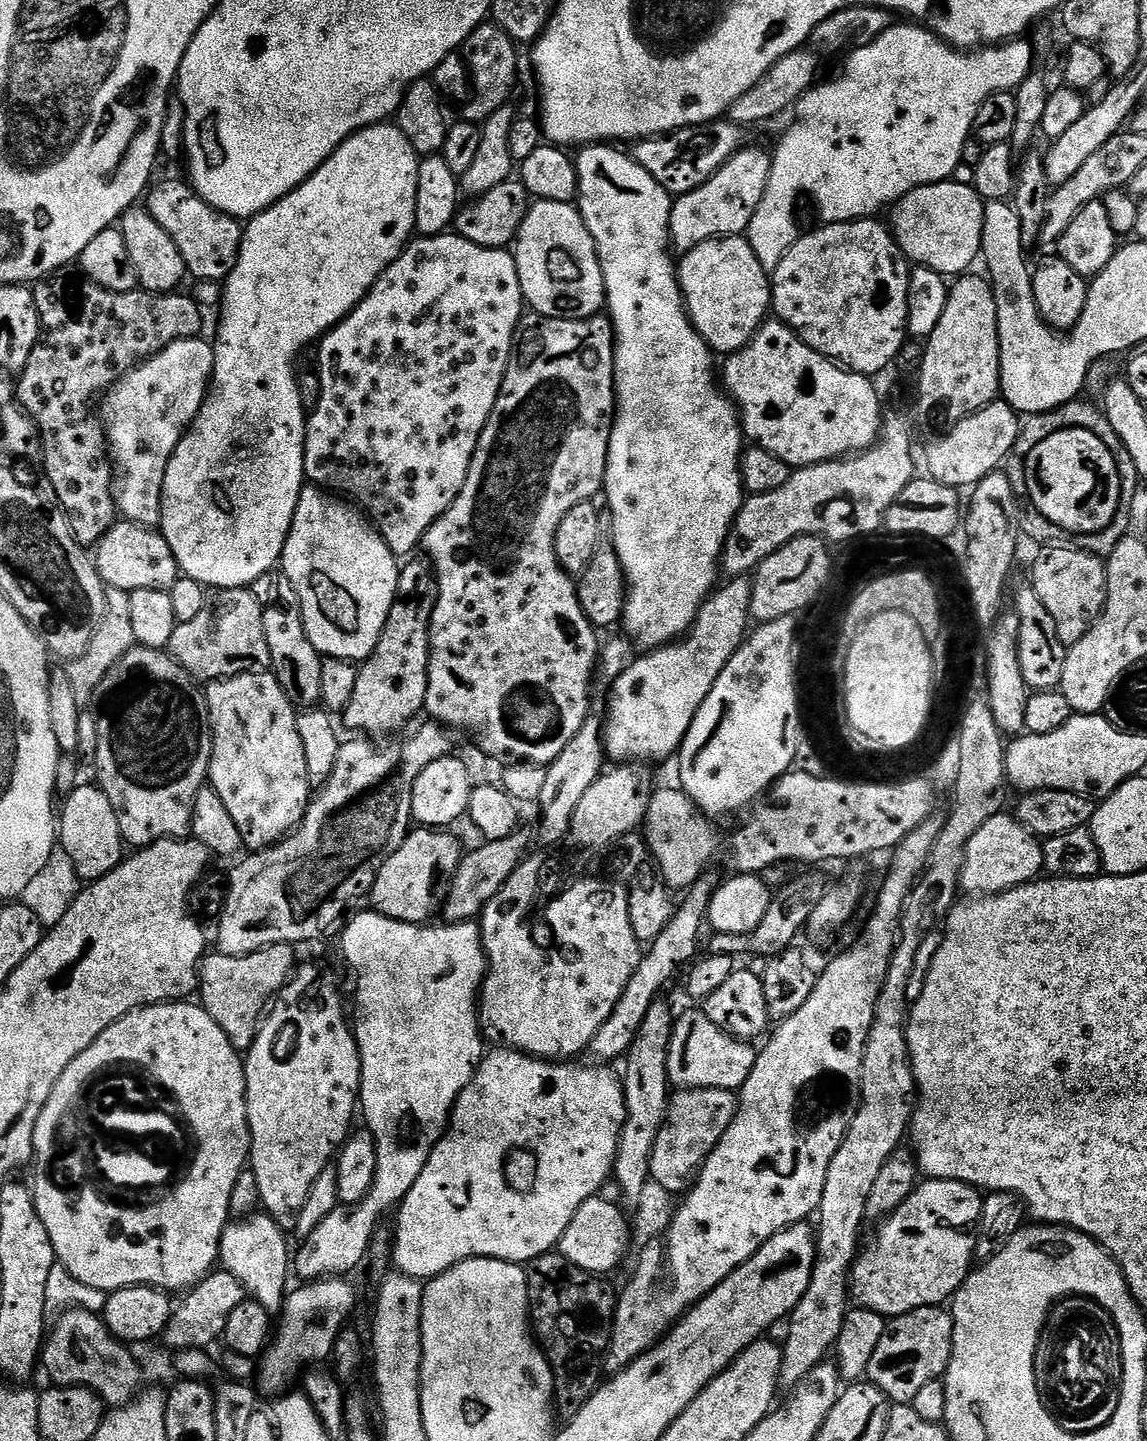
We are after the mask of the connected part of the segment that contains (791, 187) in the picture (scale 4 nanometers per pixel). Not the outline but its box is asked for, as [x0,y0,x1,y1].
[746,22,1034,274]

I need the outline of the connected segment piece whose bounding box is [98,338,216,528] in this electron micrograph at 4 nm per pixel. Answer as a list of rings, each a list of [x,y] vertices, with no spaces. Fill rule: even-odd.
[[[204,338],[175,340],[173,344],[166,346],[163,352],[150,357],[125,376],[121,376],[103,397],[104,405],[101,408],[99,405],[98,412],[108,438],[110,459],[118,477],[118,487],[114,492],[116,507],[125,521],[141,524],[143,528],[156,528],[159,525],[160,507],[164,505],[166,466],[178,442],[200,413],[200,407],[204,405],[204,398],[212,382],[215,353],[215,347],[209,341],[207,344]]]

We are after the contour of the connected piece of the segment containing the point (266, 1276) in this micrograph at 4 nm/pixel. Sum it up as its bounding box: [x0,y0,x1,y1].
[219,1214,290,1314]

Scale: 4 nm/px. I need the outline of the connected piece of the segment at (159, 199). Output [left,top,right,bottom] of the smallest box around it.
[146,180,244,282]

